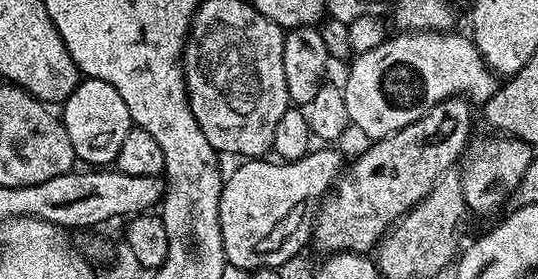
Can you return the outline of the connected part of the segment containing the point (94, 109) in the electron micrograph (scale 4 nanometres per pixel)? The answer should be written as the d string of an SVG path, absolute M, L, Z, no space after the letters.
M85 77L77 84L75 91L63 102L59 109L61 122L71 139L73 156L78 162L86 161L89 167L109 167L116 162L119 147L129 129L134 128L127 103L119 96L119 91L103 79Z

